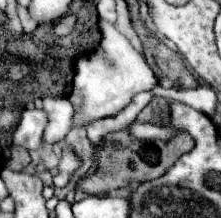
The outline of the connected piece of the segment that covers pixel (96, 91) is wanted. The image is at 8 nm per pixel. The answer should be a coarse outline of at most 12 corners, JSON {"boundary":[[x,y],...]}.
{"boundary":[[101,20],[103,56],[77,62],[75,126],[111,116],[157,84],[125,36]]}

